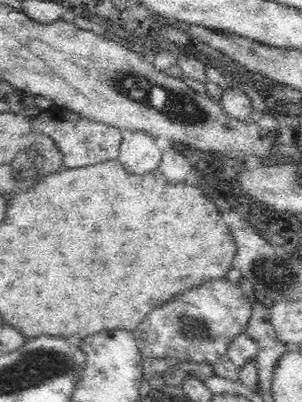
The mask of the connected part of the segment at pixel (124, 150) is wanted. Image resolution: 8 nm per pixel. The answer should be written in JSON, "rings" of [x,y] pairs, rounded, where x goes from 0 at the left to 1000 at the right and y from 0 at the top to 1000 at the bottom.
{"rings":[[[404,326],[404,361],[387,396],[437,433],[490,433],[526,418],[543,358],[507,333],[470,326]]]}

